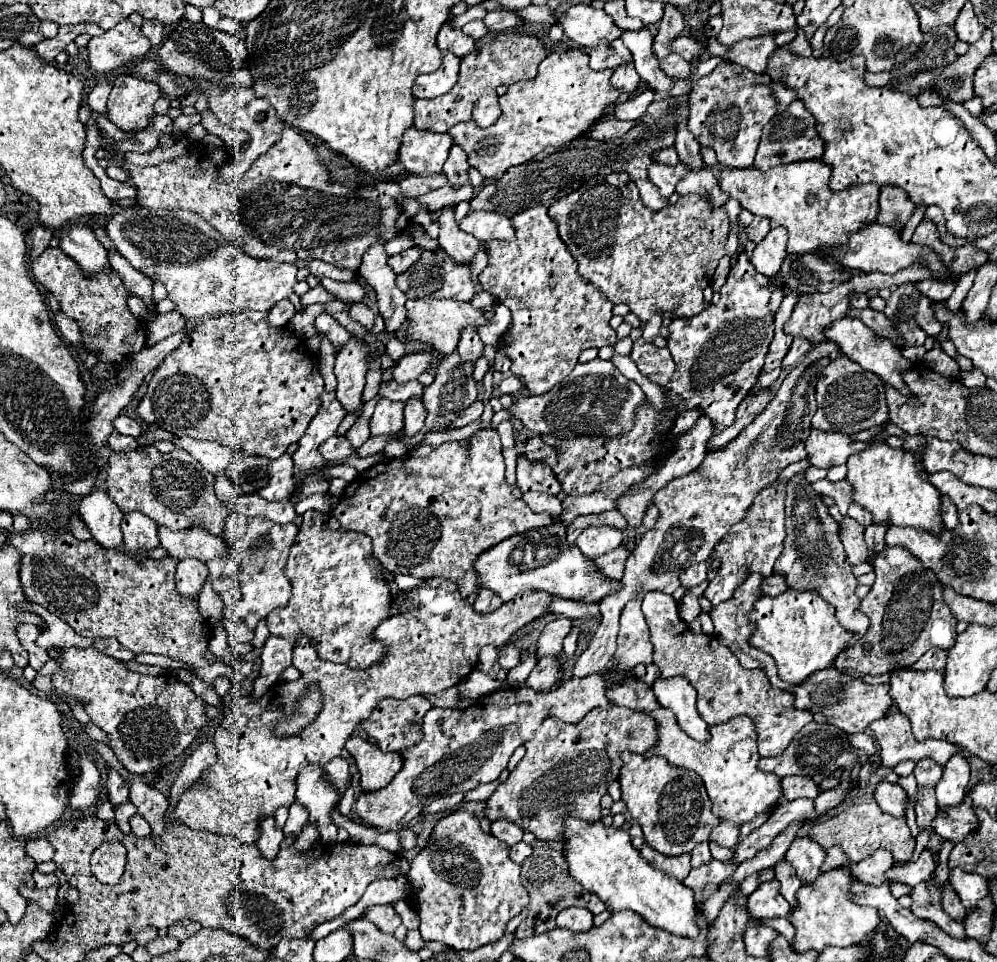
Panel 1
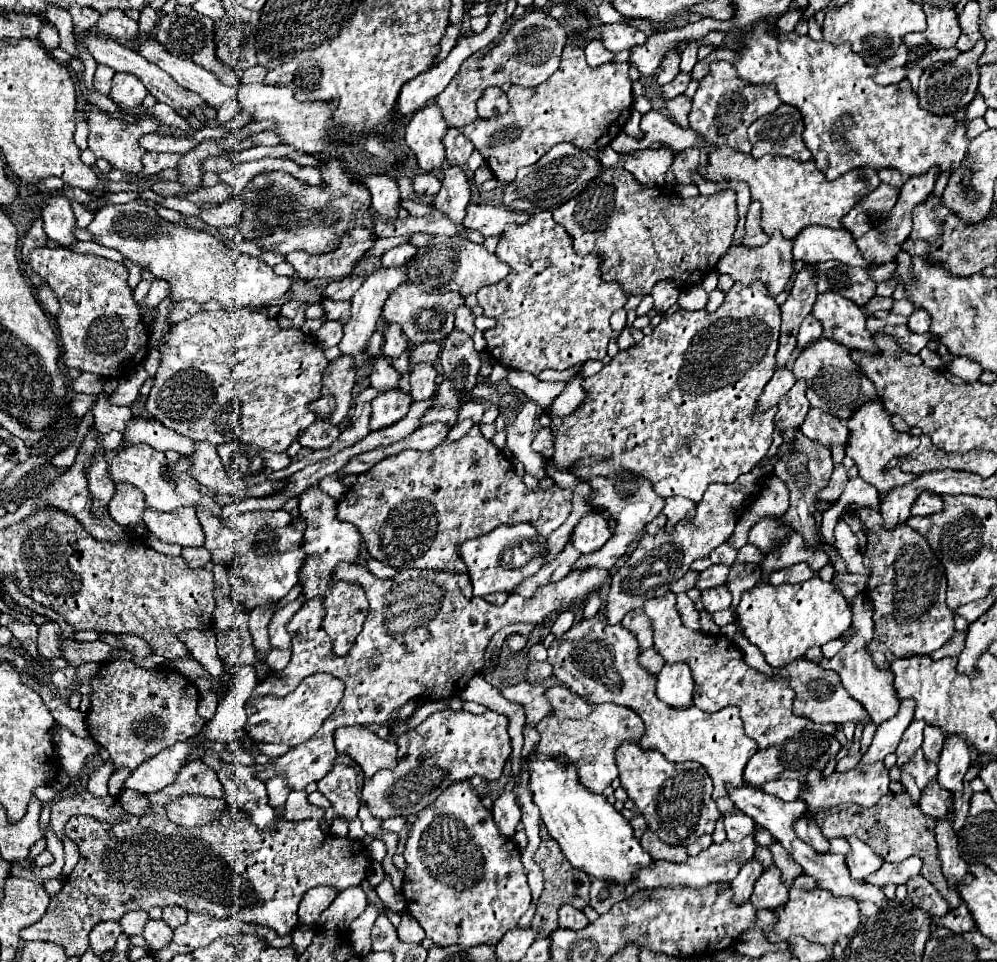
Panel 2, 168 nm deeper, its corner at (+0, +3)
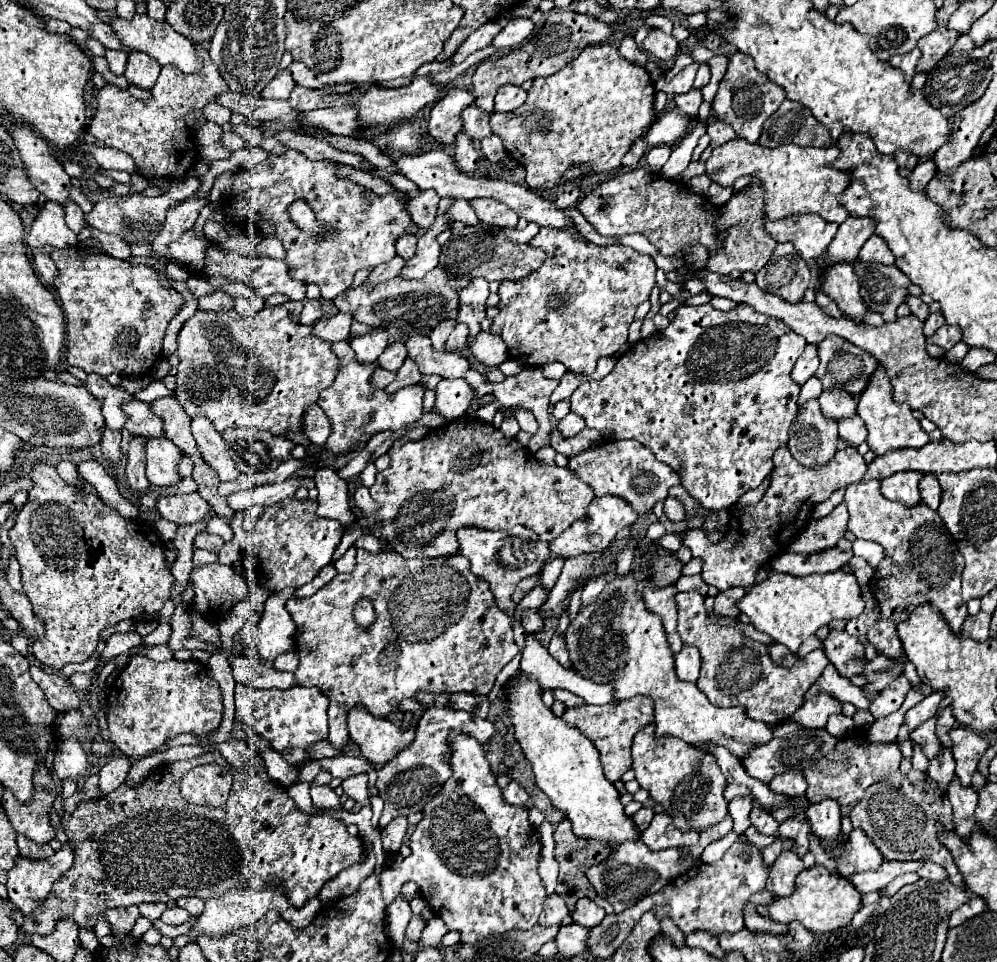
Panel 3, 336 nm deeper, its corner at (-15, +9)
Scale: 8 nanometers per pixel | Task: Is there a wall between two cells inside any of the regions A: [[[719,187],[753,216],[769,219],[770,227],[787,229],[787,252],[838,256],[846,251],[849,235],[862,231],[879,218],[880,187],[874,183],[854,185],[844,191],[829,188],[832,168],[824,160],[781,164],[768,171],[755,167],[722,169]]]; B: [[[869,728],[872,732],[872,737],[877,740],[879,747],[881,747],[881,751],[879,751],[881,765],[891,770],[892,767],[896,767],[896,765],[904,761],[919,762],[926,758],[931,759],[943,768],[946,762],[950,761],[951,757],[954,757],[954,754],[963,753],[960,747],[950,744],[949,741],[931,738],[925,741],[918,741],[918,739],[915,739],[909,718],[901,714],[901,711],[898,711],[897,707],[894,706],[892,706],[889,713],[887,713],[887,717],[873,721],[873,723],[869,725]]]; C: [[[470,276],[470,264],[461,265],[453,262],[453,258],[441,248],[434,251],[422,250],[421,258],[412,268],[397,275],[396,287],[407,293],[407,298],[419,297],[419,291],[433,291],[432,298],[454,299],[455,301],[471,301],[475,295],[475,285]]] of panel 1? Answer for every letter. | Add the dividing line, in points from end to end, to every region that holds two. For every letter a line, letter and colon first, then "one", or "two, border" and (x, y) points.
A: one
B: one
C: one

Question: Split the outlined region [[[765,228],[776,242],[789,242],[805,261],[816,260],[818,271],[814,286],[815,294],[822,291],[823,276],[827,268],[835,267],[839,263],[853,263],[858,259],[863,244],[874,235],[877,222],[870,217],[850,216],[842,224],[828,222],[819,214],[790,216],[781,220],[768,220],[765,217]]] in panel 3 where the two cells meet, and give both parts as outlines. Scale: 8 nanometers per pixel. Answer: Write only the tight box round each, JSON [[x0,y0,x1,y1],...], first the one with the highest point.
[[765,214,839,261],[813,216,876,294]]

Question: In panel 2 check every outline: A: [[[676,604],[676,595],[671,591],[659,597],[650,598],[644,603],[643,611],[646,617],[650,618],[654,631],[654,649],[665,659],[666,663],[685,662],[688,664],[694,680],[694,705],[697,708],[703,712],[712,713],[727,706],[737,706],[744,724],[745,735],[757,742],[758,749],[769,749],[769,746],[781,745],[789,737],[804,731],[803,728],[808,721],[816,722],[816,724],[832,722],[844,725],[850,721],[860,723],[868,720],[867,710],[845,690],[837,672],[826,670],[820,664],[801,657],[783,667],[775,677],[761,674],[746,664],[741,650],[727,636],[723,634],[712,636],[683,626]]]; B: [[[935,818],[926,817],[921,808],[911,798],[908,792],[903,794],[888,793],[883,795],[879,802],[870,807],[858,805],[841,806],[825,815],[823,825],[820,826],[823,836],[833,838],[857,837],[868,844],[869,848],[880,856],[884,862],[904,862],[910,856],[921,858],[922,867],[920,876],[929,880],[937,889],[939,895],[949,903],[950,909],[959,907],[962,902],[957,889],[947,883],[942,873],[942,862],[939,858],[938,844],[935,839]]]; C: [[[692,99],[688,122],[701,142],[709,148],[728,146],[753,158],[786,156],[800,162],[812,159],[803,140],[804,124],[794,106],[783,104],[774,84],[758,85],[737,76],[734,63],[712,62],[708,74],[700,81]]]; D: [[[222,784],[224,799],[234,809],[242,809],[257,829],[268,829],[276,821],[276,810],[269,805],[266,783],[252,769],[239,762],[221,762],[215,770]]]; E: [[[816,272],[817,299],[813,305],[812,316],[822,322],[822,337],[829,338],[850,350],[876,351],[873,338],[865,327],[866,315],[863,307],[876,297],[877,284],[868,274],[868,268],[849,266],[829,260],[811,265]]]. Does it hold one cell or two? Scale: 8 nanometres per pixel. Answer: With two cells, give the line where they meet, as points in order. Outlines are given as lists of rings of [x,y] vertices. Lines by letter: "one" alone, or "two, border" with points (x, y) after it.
A: two, border (776, 676), (783, 676), (789, 682), (795, 695), (791, 710), (807, 721)
B: one
C: two, border (781, 102), (775, 109), (759, 117), (747, 129), (747, 138), (751, 146), (750, 153)
D: one
E: two, border (818, 293), (832, 290), (851, 299), (861, 309)

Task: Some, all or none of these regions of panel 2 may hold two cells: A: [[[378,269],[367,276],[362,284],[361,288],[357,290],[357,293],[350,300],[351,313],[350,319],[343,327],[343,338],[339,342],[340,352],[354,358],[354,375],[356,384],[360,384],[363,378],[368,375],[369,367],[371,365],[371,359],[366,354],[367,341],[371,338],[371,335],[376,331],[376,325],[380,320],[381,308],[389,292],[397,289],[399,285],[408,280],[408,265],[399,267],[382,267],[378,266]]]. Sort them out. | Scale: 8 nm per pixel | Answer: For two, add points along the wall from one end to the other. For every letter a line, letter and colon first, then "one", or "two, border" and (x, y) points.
A: one

